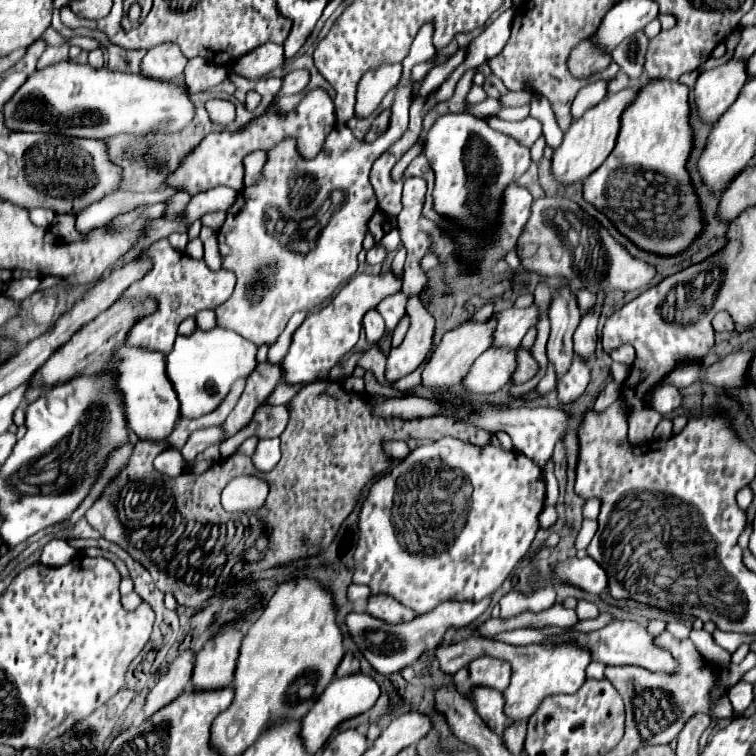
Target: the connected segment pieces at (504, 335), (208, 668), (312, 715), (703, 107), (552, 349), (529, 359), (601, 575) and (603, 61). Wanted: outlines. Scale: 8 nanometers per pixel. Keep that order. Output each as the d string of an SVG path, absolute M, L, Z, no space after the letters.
M525 308L525 310L503 310L495 312L497 316L497 328L493 332L493 346L495 348L517 348L519 342L523 340L525 332L535 326L537 322L537 308Z
M229 630L211 638L199 652L191 676L191 686L195 690L221 690L231 686L233 672L241 646L241 632Z
M353 674L353 676L345 676L345 678L333 678L331 684L325 688L325 692L315 700L313 708L307 712L307 716L301 720L301 730L299 730L299 738L303 742L305 752L315 754L325 740L331 736L333 728L347 718L353 718L357 714L367 712L379 698L379 686L371 676L365 674Z
M731 58L729 62L699 74L693 88L695 106L701 122L715 124L719 116L737 100L743 84L747 82L745 60Z
M561 286L559 290L553 292L549 318L551 318L551 336L547 342L547 358L553 364L559 380L561 376L565 376L565 372L569 370L569 364L573 362L575 354L573 354L571 338L581 320L577 300L567 286Z
M519 346L515 352L517 352L517 372L513 372L511 382L513 384L523 384L523 382L527 382L529 378L535 376L537 362L533 360L533 356L523 346Z
M591 556L571 558L567 562L561 562L555 568L555 574L559 580L581 586L583 590L587 590L591 594L607 592L607 586L609 586L609 580L607 580L603 568L595 560L591 560Z
M583 40L581 44L577 44L577 48L573 48L573 52L569 54L569 60L567 60L567 68L573 76L587 76L587 74L593 74L593 72L599 72L599 70L605 70L611 62L611 56L609 54L603 54L599 52L591 40Z

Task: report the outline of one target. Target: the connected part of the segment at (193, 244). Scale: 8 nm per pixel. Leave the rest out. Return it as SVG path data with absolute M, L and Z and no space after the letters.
M199 236L193 238L193 240L189 240L189 244L185 248L185 254L191 256L191 258L203 258L203 242L201 242Z

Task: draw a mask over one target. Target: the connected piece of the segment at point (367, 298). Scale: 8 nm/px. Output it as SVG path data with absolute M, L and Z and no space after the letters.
M391 272L385 276L355 274L323 310L309 314L293 334L291 348L281 362L285 380L291 384L295 382L311 384L315 380L327 380L329 370L341 360L341 356L345 356L357 344L361 332L361 320L365 312L375 308L385 296L395 294L399 290L401 290L401 280L395 278Z

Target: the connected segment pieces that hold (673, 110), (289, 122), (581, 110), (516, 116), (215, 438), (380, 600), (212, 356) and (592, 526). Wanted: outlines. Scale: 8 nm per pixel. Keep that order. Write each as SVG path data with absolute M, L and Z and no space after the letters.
M649 80L641 92L637 92L637 100L625 108L621 116L621 132L617 136L617 144L613 152L609 154L609 160L593 172L583 182L585 200L597 206L601 212L605 210L605 180L609 180L609 172L615 172L615 168L623 166L635 166L635 168L649 168L655 172L665 174L667 178L675 180L689 180L689 174L685 170L685 162L691 152L691 126L689 126L689 88L681 82L673 80Z
M313 88L305 94L305 98L297 104L295 110L281 114L277 108L281 94L277 94L273 98L273 102L269 104L269 108L253 118L249 124L245 124L245 128L239 128L237 132L213 132L207 134L177 166L175 172L165 176L165 186L163 188L173 188L173 190L185 190L191 196L215 186L229 186L235 190L243 188L243 158L249 152L255 150L268 151L276 146L281 140L287 140L293 136L293 140L297 140L297 152L301 152L301 156L305 158L313 158L317 156L317 152L321 152L327 134L335 128L335 108L333 108L333 98L329 96L327 90L323 88Z
M599 80L595 84L589 84L585 88L581 88L573 100L573 118L581 118L589 108L593 108L595 104L599 104L605 98L607 92L607 82Z
M529 104L517 108L503 108L503 120L523 120L529 116Z
M221 424L195 430L195 432L189 436L189 440L187 440L187 444L183 446L183 450L181 450L183 458L185 458L185 460L193 460L193 458L195 458L199 452L203 452L205 448L209 448L209 446L213 446L213 444L223 444L223 442L227 440L227 436L225 436L225 434L219 434L219 430L221 430L219 426L221 426Z
M373 594L367 600L367 612L389 624L411 622L417 616L411 608L405 608L401 602L393 600L393 596L385 596L385 594Z
M213 328L207 332L197 330L191 336L177 336L173 350L165 356L165 366L177 398L181 400L181 414L185 418L199 418L213 412L227 398L231 386L253 372L257 366L255 356L257 346L231 330Z
M583 520L583 528L581 528L581 532L579 532L579 536L577 536L577 542L575 542L575 546L581 550L581 548L587 548L589 546L589 542L593 540L593 536L595 536L595 532L597 532L597 520Z

